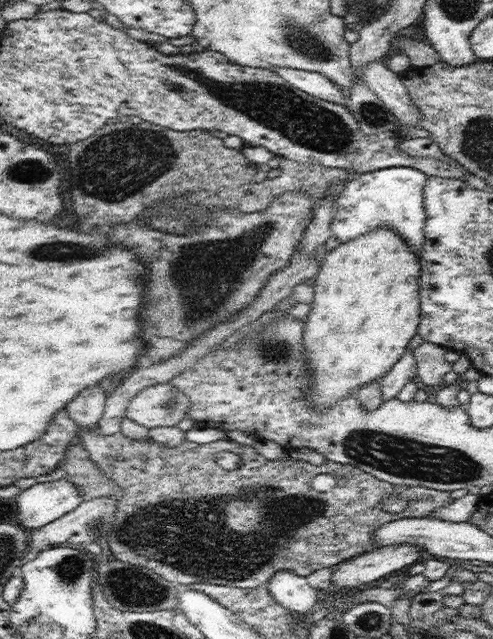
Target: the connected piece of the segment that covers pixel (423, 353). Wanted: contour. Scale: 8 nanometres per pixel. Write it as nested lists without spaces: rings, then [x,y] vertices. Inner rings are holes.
[[[427,341],[412,351],[418,367],[417,377],[428,386],[429,393],[434,394],[444,385],[443,376],[452,370],[452,364],[445,359],[446,352],[445,347]]]

